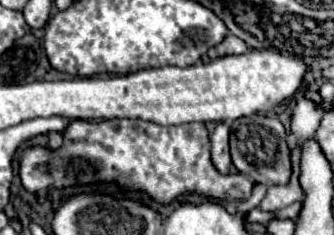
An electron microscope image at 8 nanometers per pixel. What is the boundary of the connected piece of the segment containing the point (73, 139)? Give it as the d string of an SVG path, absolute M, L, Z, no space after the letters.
M108 119L104 123L72 121L64 135L64 145L58 151L32 147L24 151L20 161L22 185L40 195L50 187L86 185L98 181L114 181L122 189L146 191L158 203L170 203L186 191L198 191L214 199L248 199L254 181L248 175L236 173L232 179L220 175L210 158L210 139L204 123L186 123L162 127L150 121Z

